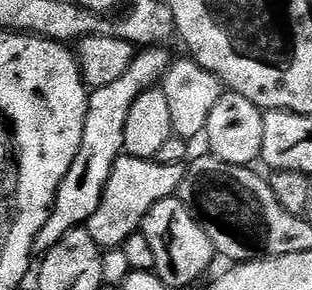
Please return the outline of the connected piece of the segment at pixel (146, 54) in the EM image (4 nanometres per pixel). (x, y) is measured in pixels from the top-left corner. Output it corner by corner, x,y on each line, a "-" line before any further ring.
152,46
136,51
135,57
129,62
129,70
117,78
117,82
109,82
109,86
96,88
87,97
87,113
85,114
85,130
81,138
81,150
77,150
77,158
73,158
73,166
69,166
69,174
61,182
61,186
55,195
55,205
51,208
49,218
45,226
35,239
35,252
42,254
53,250
69,230
81,228
86,225
89,218
93,218
97,206
101,206
101,198
105,194
105,186
109,182
109,174
113,174
113,166
119,156
124,155
123,143
125,142
125,122
129,119
129,106
137,102
137,98
146,90
146,88
156,87
162,81
163,76
167,73
167,68
173,63
173,56
167,53
168,49
163,46

